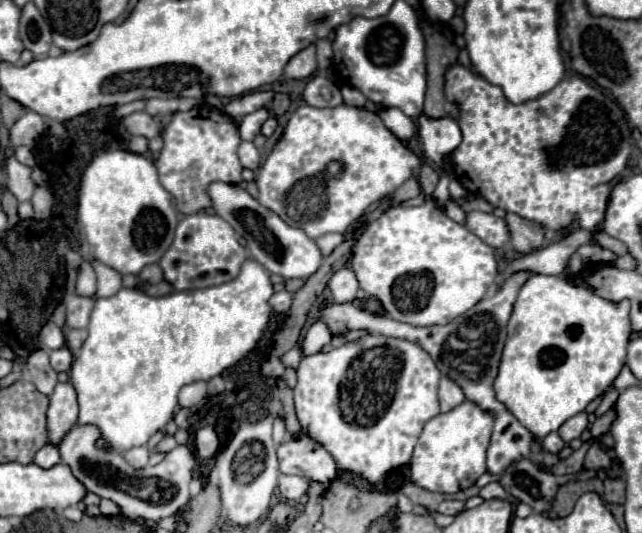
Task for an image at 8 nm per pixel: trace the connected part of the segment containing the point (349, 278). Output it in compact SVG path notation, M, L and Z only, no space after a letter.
M342 267L336 271L328 283L328 289L332 291L332 297L336 301L352 301L358 291L358 279L352 267Z

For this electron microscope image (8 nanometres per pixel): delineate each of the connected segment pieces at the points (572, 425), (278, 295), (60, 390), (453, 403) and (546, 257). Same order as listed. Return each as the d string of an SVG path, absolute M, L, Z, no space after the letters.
M578 413L578 415L570 417L568 421L564 421L564 425L558 429L558 435L566 443L570 443L572 439L578 439L582 435L582 431L586 429L586 425L588 425L588 415L586 413Z
M280 289L270 297L268 303L270 303L274 313L286 313L290 309L290 305L292 305L292 293L288 293L286 289Z
M58 383L54 393L50 395L50 405L46 411L46 429L48 429L48 443L60 445L66 433L76 425L78 419L78 401L76 391L70 383Z
M448 377L440 379L440 391L438 391L438 399L440 399L440 411L452 411L454 407L458 407L464 401L464 393L462 389Z
M576 227L568 235L564 235L558 243L550 243L548 247L542 247L534 253L528 253L528 255L512 261L512 265L504 271L502 279L514 271L520 271L520 269L530 269L530 271L542 273L542 275L560 275L564 271L570 255L580 245L586 245L592 239L594 239L594 235L588 229Z

